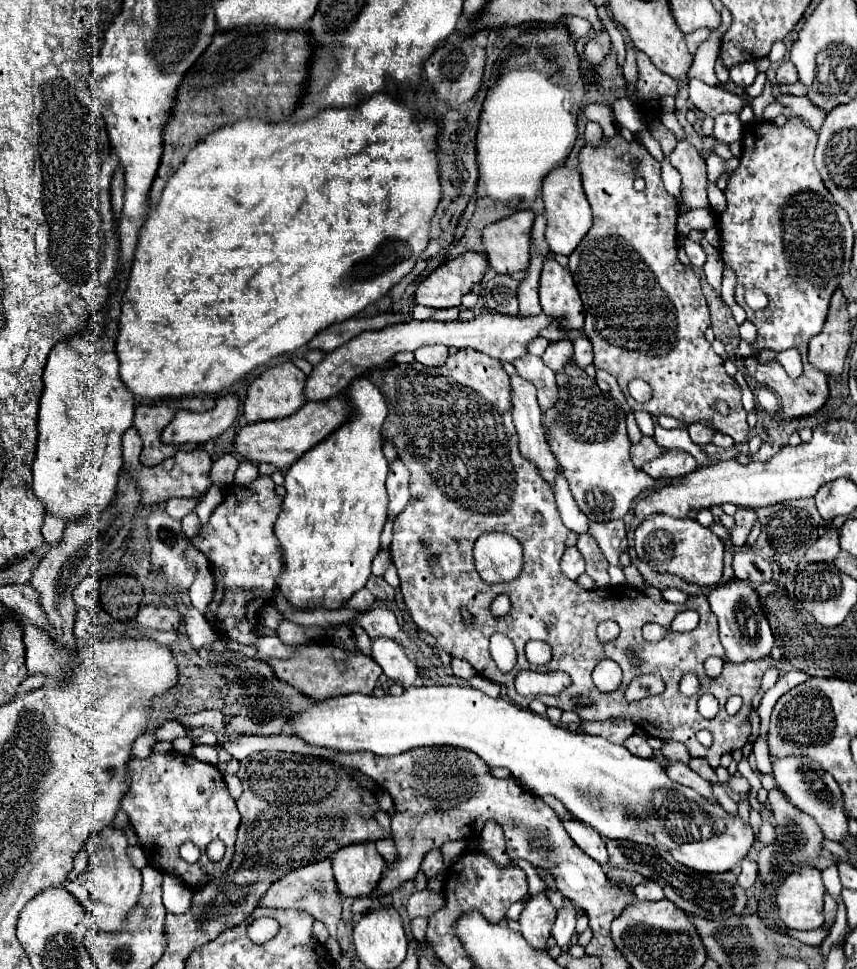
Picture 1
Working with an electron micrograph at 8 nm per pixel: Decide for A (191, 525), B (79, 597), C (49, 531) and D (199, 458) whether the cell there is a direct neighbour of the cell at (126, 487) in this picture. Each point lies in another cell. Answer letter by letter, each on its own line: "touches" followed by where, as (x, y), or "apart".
A: apart
B: touches (72, 597)
C: touches (62, 535)
D: touches (136, 482)

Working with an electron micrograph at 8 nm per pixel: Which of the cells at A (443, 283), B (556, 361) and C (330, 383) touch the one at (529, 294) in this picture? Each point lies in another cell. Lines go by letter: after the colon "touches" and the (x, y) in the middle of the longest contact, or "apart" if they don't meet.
A: apart
B: apart
C: touches (529, 315)

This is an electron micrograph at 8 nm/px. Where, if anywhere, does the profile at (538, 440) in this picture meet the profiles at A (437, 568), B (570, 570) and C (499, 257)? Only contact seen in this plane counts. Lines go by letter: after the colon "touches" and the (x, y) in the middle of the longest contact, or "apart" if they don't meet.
A: touches (517, 439)
B: apart
C: apart

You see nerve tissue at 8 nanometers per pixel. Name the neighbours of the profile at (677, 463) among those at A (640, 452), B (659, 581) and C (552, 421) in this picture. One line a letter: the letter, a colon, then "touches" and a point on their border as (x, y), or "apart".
A: touches (651, 460)
B: apart
C: touches (648, 474)

